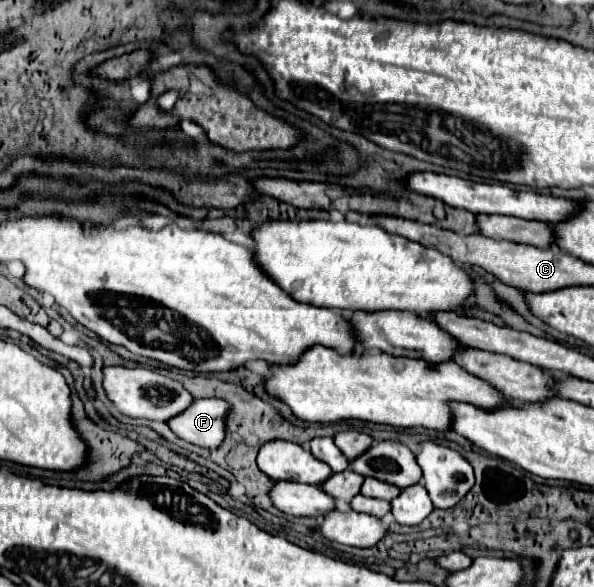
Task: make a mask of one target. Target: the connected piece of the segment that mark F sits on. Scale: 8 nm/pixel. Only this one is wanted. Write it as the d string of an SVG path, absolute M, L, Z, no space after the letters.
M218 398L194 400L180 416L168 420L170 430L186 442L204 448L218 448L224 438L224 416L228 404Z

